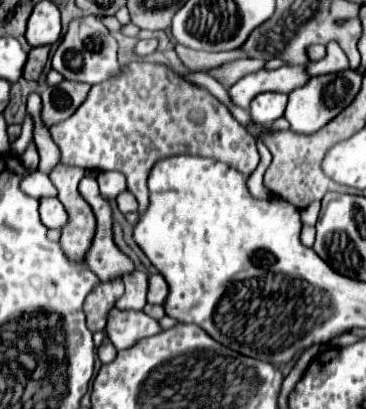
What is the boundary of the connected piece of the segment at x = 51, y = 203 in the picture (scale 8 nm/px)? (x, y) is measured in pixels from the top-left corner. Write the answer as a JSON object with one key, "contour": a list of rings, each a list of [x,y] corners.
{"contour":[[[42,197],[38,201],[40,201],[40,209],[38,209],[40,219],[48,229],[60,229],[68,221],[66,211],[56,197]]]}

